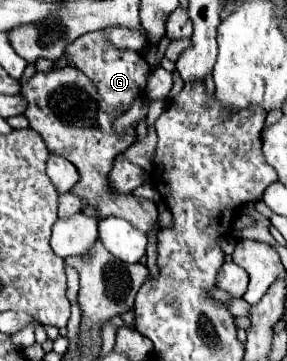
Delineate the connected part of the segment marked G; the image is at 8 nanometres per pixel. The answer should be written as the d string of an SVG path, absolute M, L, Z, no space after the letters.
M92 31L92 33L86 33L84 37L78 37L72 45L68 45L68 49L64 51L64 57L60 57L60 61L40 59L34 65L36 65L36 71L50 71L50 69L58 67L62 61L80 69L92 81L92 85L96 85L100 97L110 107L114 107L118 113L128 111L132 107L134 99L144 95L146 79L150 75L150 65L144 61L144 57L140 53L124 53L120 49L112 49L112 45L108 45L108 41L104 41L104 31Z

